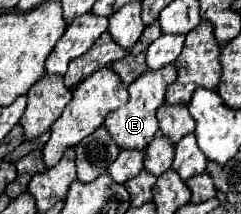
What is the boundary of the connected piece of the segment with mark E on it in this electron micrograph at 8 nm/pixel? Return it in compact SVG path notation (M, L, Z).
M165 65L157 71L145 71L129 85L129 101L123 107L119 107L117 111L111 111L105 119L105 127L109 129L111 137L115 139L115 143L121 149L145 149L151 143L151 139L159 131L155 111L157 111L157 107L161 107L165 103L165 89L175 79L177 79L177 67Z

